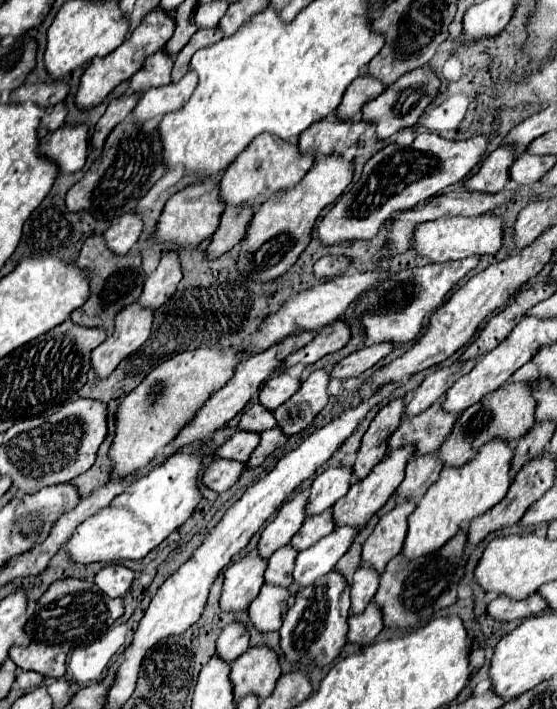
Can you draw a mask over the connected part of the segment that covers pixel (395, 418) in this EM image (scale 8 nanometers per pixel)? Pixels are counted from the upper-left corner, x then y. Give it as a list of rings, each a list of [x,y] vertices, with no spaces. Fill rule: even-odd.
[[[393,399],[375,415],[361,441],[357,461],[353,465],[353,473],[357,479],[363,479],[387,455],[387,441],[391,433],[399,427],[403,413],[405,413],[405,399]]]

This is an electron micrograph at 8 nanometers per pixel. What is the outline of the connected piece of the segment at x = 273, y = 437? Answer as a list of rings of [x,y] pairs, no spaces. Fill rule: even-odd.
[[[279,429],[263,431],[259,445],[255,447],[255,453],[251,453],[251,457],[249,457],[249,461],[245,463],[245,467],[247,467],[247,469],[253,469],[253,467],[261,465],[263,459],[265,459],[269,453],[273,453],[275,449],[279,449],[281,445],[285,445],[285,441],[287,441],[287,435],[283,435]]]

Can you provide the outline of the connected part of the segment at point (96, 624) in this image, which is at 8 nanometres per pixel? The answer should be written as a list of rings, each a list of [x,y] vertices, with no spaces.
[[[81,579],[55,581],[37,601],[33,615],[25,625],[25,633],[31,643],[27,647],[13,645],[11,661],[25,671],[37,671],[49,677],[65,675],[65,657],[71,649],[79,645],[89,645],[99,639],[119,617],[123,615],[123,599],[107,597],[95,583]]]

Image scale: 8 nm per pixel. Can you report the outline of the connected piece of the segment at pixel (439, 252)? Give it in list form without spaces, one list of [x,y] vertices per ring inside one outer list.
[[[485,213],[479,217],[443,217],[415,227],[413,249],[431,263],[447,263],[471,255],[495,255],[501,247],[501,237],[501,219],[495,215]]]

